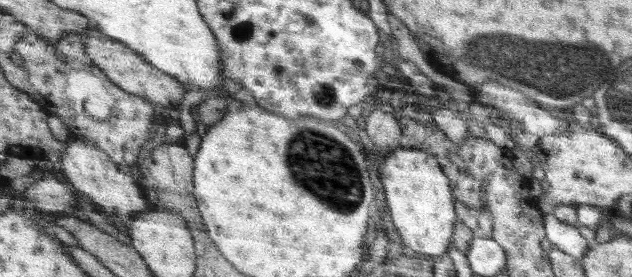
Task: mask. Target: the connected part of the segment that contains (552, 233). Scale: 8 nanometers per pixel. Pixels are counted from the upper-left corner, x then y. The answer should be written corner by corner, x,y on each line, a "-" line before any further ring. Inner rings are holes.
552,213
546,216
546,229
547,238
545,240
549,244
578,259
585,256
585,252
592,244
579,233
578,225
569,225
557,219

